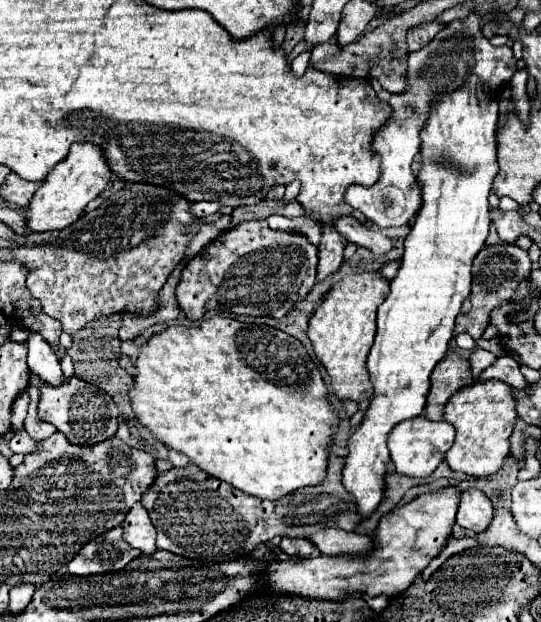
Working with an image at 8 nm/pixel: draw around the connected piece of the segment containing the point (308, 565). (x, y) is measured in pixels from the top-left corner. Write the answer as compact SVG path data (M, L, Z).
M442 487L422 493L410 503L390 511L380 519L374 537L374 553L368 557L326 557L304 559L300 563L276 561L268 569L268 585L272 591L294 593L314 599L342 599L348 593L388 595L404 593L412 581L426 569L426 565L444 549L456 523L460 491L458 487Z

